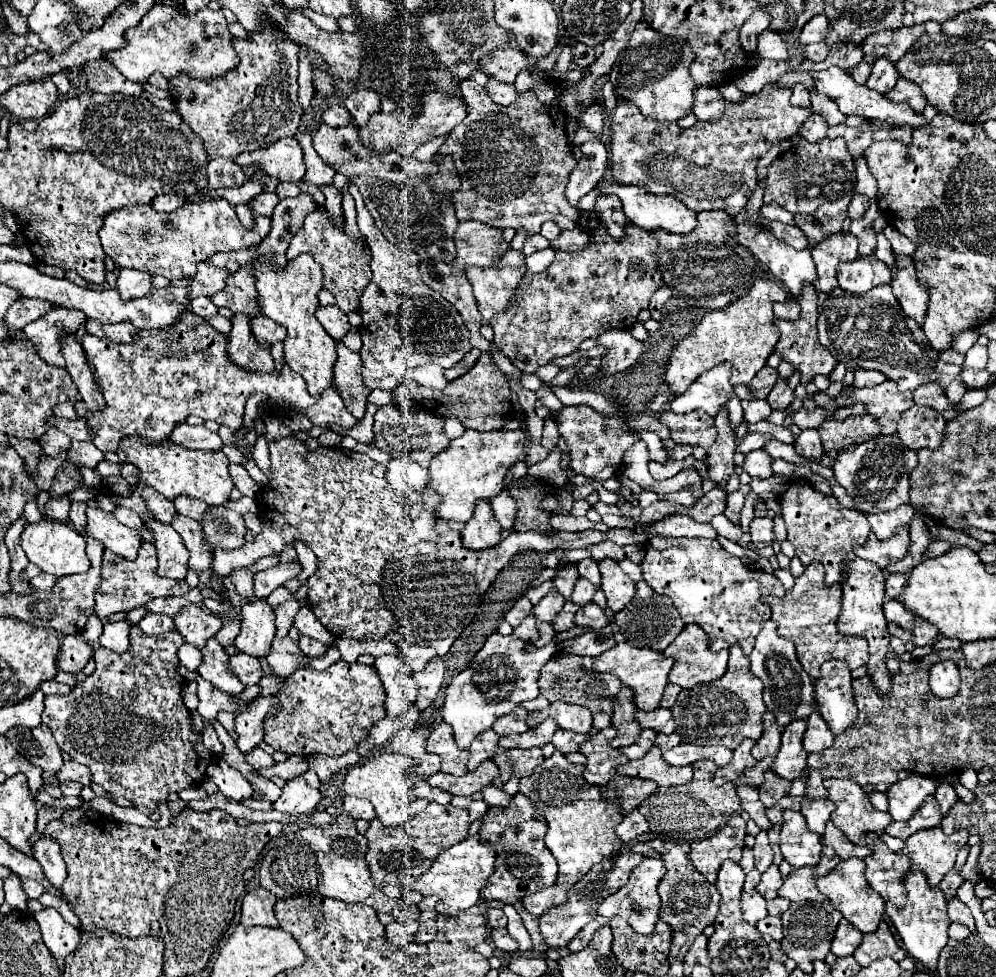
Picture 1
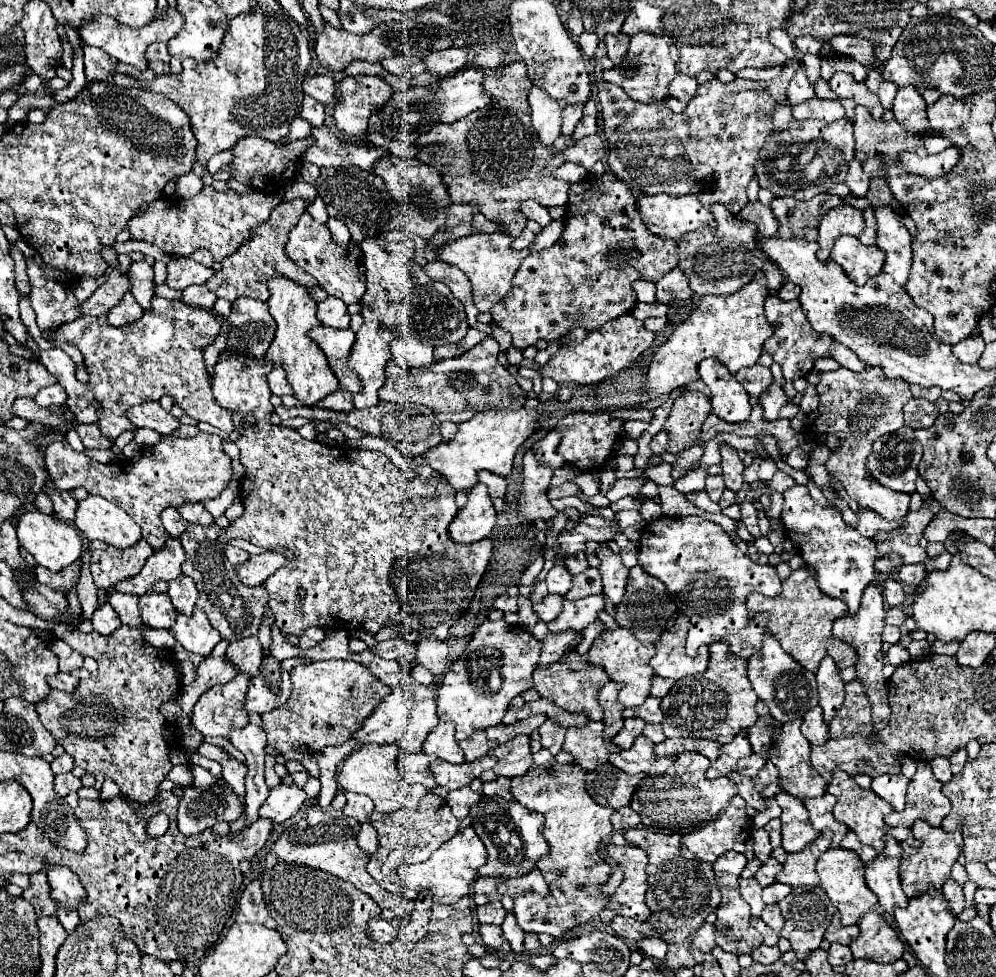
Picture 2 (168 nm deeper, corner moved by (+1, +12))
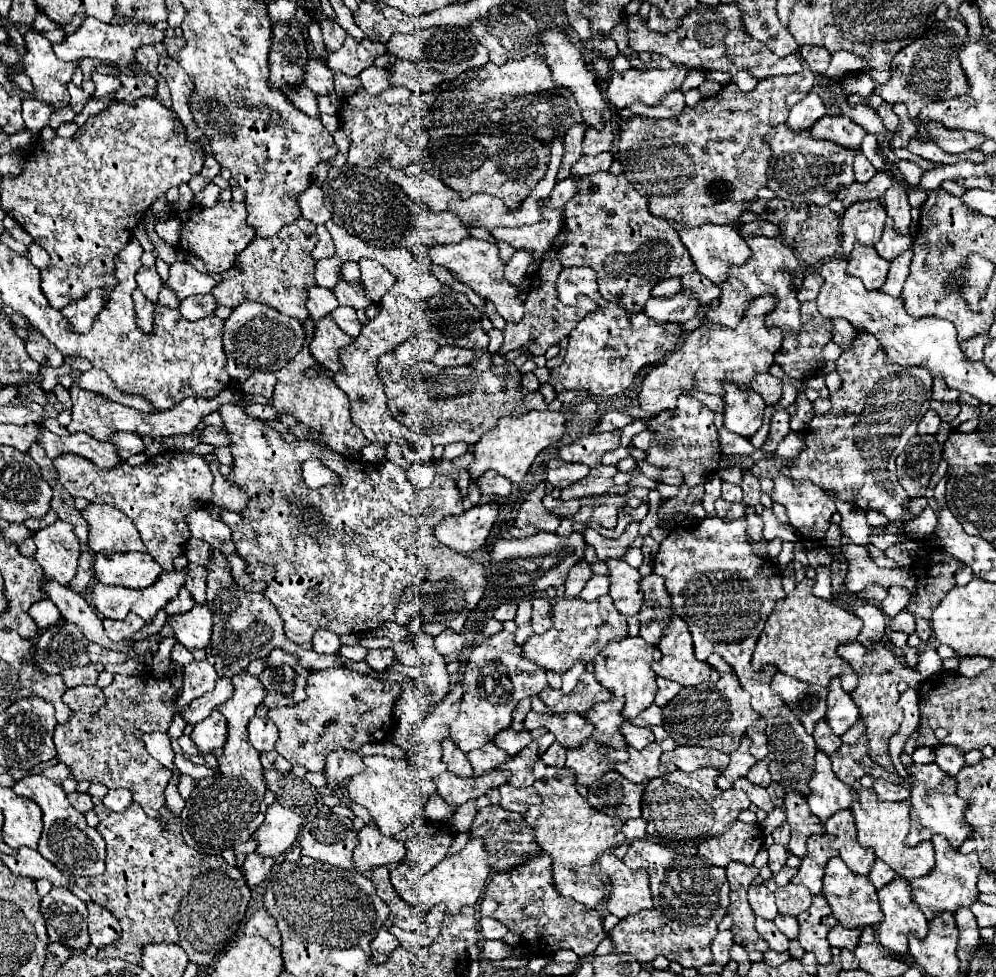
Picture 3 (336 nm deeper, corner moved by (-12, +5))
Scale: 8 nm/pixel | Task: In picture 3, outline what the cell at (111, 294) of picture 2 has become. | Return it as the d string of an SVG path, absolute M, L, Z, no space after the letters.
M102 287L100 289L92 289L84 299L64 307L62 315L72 323L74 331L88 333L90 327L94 325L98 313L100 313L100 309L104 307L104 303L106 303L104 289Z

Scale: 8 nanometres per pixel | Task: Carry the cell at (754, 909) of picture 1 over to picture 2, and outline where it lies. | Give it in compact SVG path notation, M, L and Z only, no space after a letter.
M741 878L739 880L739 892L745 898L745 902L751 906L751 916L761 916L765 902L761 900L761 886L755 878Z

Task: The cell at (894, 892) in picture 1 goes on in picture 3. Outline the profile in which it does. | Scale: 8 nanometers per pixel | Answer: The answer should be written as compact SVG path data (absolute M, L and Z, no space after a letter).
M896 877L878 891L880 909L884 911L884 921L878 929L880 945L890 951L904 955L908 951L908 933L914 931L924 939L928 931L928 921L912 899L912 885L906 877Z

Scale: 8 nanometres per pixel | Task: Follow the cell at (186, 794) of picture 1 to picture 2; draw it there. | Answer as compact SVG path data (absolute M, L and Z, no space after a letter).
M185 764L173 766L165 778L167 778L167 780L171 780L173 784L185 784L183 780L193 780L193 776L191 776L191 770L189 770Z

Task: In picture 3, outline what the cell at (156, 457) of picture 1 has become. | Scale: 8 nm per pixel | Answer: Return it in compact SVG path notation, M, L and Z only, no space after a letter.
M164 451L140 467L122 463L112 469L100 469L76 453L62 453L54 467L58 481L72 497L86 497L90 503L106 503L124 511L138 527L148 553L164 571L174 571L174 559L184 555L184 545L190 539L188 513L206 507L212 499L214 475L210 463L192 451Z

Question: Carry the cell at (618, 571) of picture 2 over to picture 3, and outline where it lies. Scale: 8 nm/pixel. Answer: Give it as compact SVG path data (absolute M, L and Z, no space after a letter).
M606 559L606 565L610 569L610 597L618 611L626 617L636 615L644 603L638 569L630 567L624 559Z

